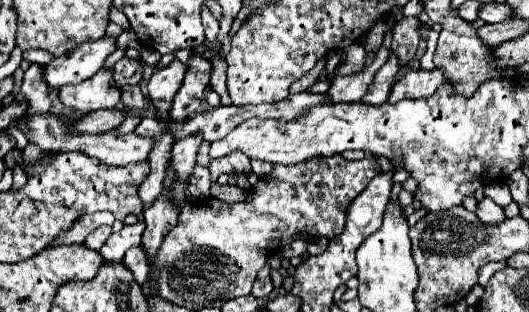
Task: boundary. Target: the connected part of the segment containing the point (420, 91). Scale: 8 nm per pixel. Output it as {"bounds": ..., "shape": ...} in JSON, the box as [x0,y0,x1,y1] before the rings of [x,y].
{"bounds":[388,68,444,102],"shape":[[[440,68],[434,70],[410,70],[402,76],[392,92],[388,102],[398,102],[404,98],[428,98],[436,92],[436,88],[444,82],[444,72]]]}

